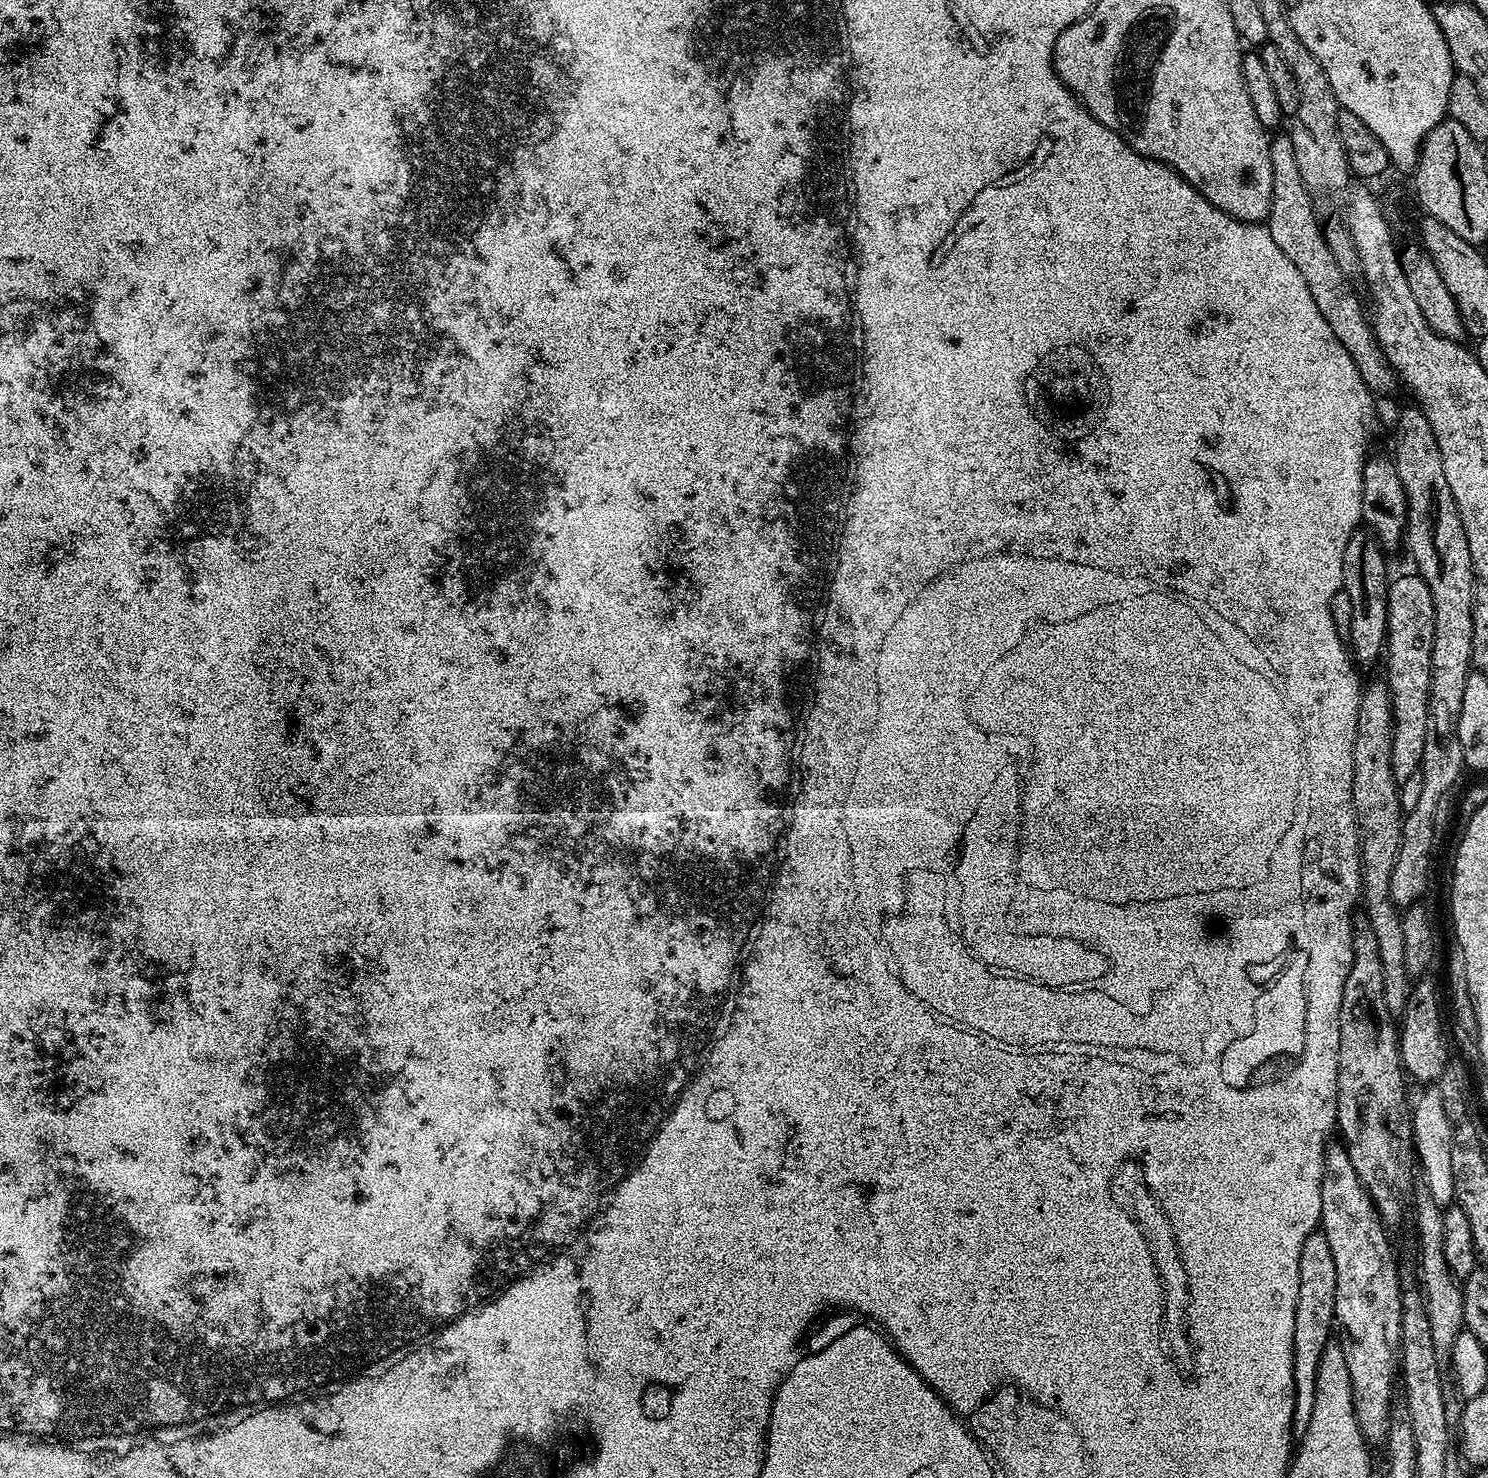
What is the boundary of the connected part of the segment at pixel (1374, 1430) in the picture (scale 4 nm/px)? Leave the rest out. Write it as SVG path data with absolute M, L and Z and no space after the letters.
M1340 1142L1329 1143L1324 1149L1319 1227L1326 1234L1326 1242L1330 1242L1334 1270L1338 1270L1335 1323L1338 1325L1338 1343L1346 1358L1346 1370L1350 1370L1358 1426L1369 1445L1383 1445L1388 1439L1394 1407L1392 1391L1398 1388L1402 1275L1396 1269L1396 1256L1384 1233L1386 1225L1366 1186L1362 1186L1350 1162L1350 1154Z

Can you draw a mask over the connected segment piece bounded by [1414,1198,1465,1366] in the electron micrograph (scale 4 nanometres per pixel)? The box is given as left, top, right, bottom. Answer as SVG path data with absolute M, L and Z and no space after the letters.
M1427 1198L1417 1199L1414 1204L1414 1212L1416 1208L1416 1232L1420 1235L1420 1276L1418 1275L1418 1284L1424 1294L1424 1307L1428 1310L1428 1317L1430 1318L1430 1335L1434 1337L1434 1354L1438 1356L1438 1362L1442 1366L1448 1366L1451 1362L1451 1350L1454 1349L1455 1339L1458 1338L1460 1332L1465 1331L1464 1326L1464 1289L1459 1284L1457 1277L1452 1275L1450 1266L1446 1266L1446 1254L1442 1254L1442 1218L1444 1217L1444 1208L1436 1204L1433 1200Z

